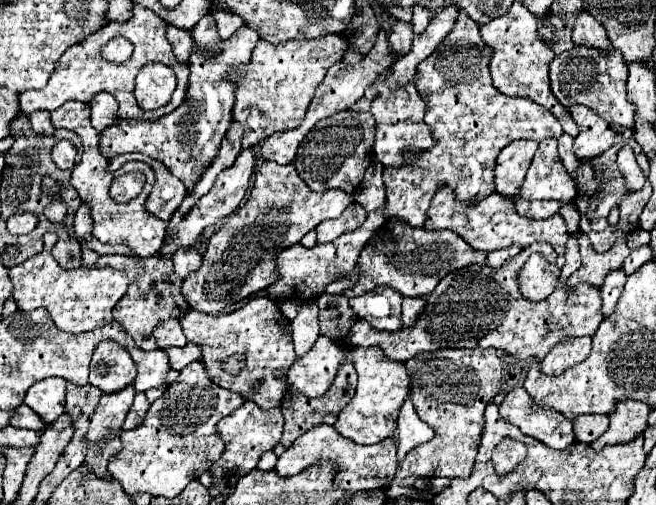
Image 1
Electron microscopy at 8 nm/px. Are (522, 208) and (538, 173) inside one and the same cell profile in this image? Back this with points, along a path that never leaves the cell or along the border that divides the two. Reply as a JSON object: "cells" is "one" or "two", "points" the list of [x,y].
{"cells":"two","points":[[517,197],[525,198],[528,200],[546,199],[554,202],[560,202]]}

